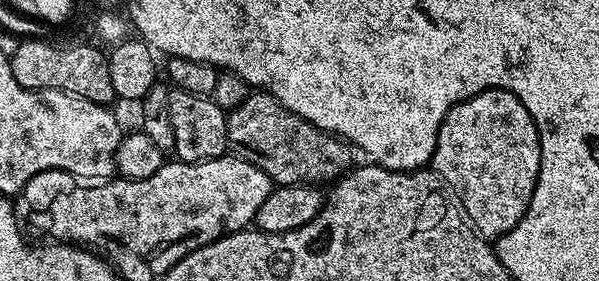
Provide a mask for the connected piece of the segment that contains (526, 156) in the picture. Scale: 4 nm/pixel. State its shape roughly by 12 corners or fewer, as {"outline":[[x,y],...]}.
{"outline":[[510,90],[442,118],[430,166],[487,240],[526,215],[535,121]]}

